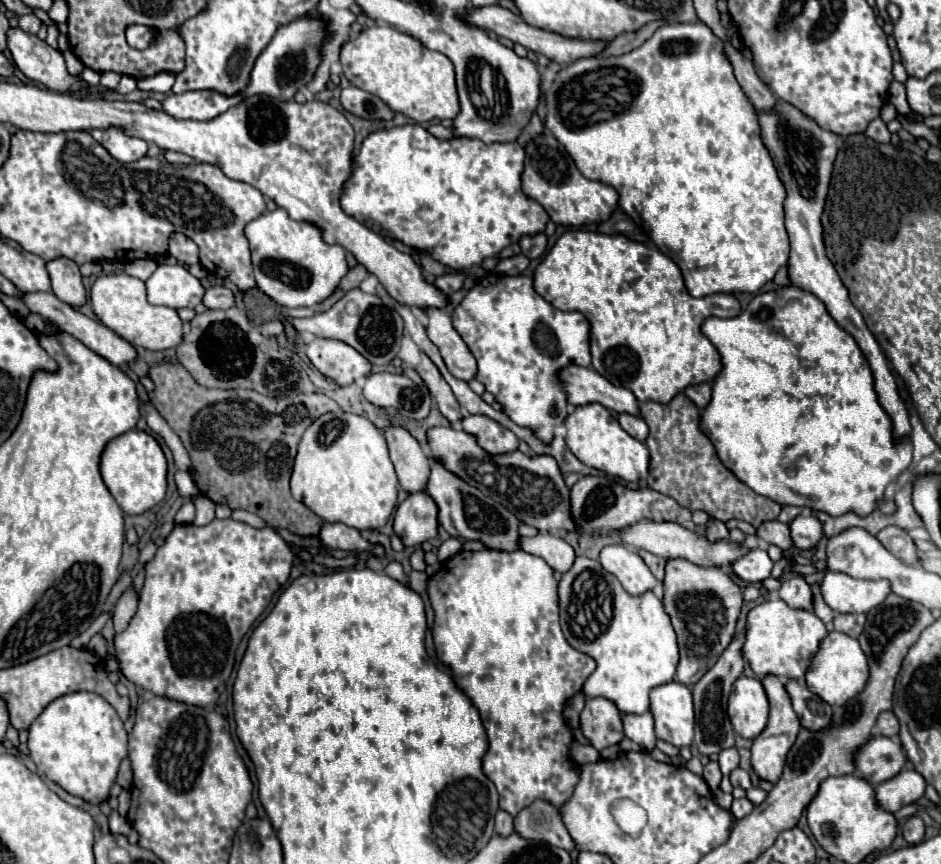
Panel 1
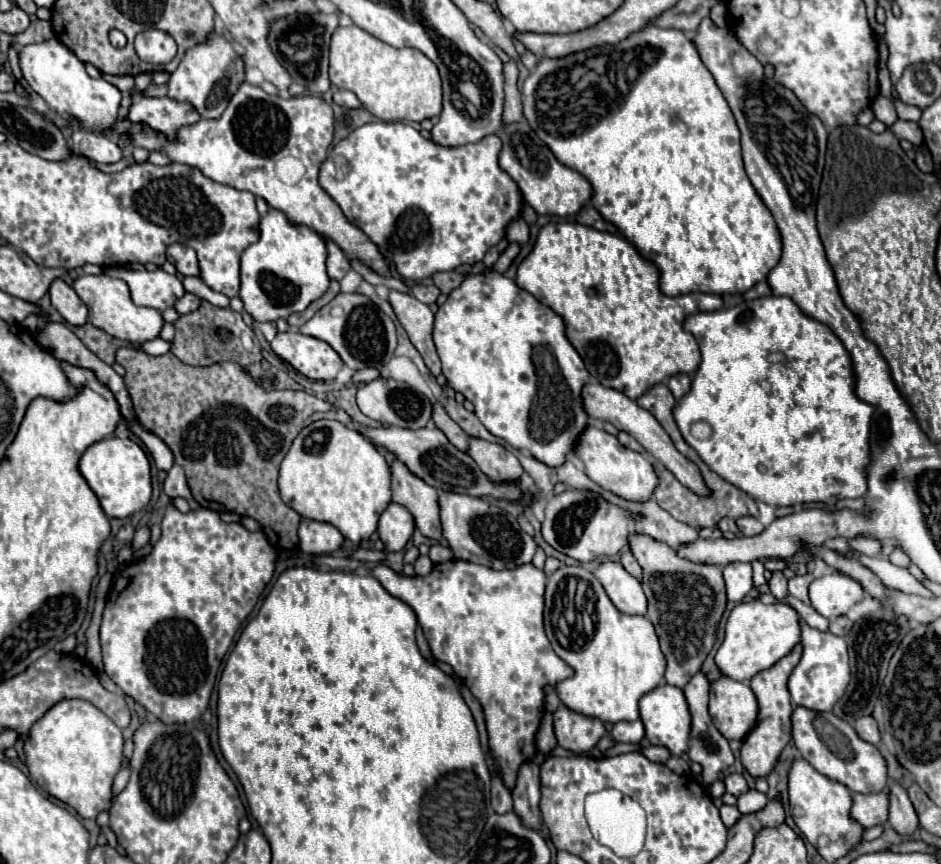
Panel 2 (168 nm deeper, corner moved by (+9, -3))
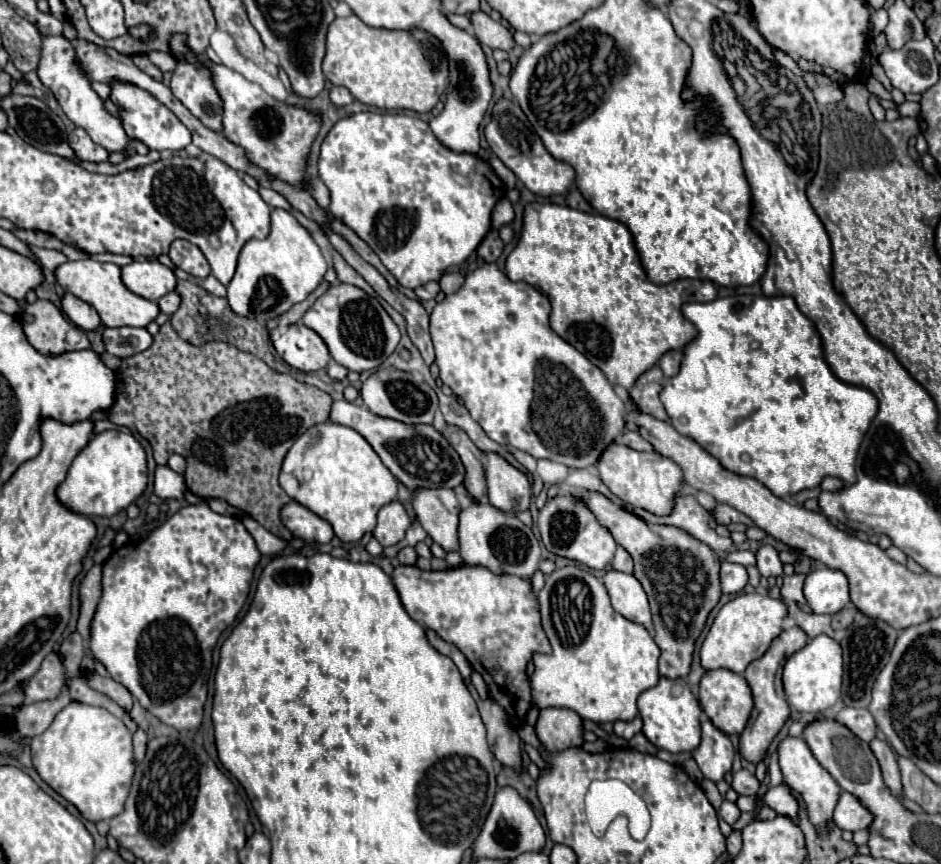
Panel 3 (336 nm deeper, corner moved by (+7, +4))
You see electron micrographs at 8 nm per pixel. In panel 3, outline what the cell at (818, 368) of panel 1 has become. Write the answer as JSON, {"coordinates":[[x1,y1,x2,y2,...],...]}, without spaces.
{"coordinates":[[727,296,727,298,717,298,713,302,689,302,683,304,681,308,683,316,695,324,697,328,697,338,685,348,685,358,681,364,681,370,677,376,667,378,661,390,661,402,665,404,665,410,671,418,673,428,683,434,693,438,703,450,713,454,723,468,739,474,739,476,749,476,765,484,775,496,787,496,787,494,797,494,807,488,815,488,821,484,825,476,835,476,841,478,845,484,853,484,855,480,855,458,859,444,867,432,867,426,871,418,877,414,877,398,863,388,851,388,849,384,841,382,829,364,825,362,823,354,823,344,821,336,815,328,815,324,799,312,795,300,791,296]]}

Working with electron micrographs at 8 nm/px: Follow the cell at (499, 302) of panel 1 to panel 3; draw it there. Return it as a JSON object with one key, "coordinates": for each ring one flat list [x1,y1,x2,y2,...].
{"coordinates":[[481,264,475,270,465,274,465,282,463,286,453,292,447,294,443,302,439,302,433,312,431,312,431,338,435,344,435,354,437,354,437,366,441,370,441,380,443,384,447,384,455,396,459,396,465,404,465,408,469,410,469,414,473,416,475,422,481,424,481,428,485,430,485,434,499,442,499,444,511,444,523,452,529,452,533,458,547,458,559,464,565,464,569,468,587,468,591,464,595,464,601,456,601,452,621,434,623,424,625,424,625,414,627,414,627,406,625,402,613,392,613,386,607,382,605,374,591,364,581,352,577,352,569,342,565,342,561,336,557,336,551,326,549,326,549,314,551,314,551,304,549,298,545,294,541,294,537,288,533,288,531,284,525,282,513,282,505,276,505,272,501,272,497,268,497,264]]}

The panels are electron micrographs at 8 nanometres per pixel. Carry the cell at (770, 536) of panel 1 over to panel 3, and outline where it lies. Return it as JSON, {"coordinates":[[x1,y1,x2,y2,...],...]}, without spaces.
{"coordinates":[[717,504,713,508,713,518,717,520,717,524,731,524,731,522,741,522,747,526,753,526,753,520,749,520,749,516,745,516,743,512,735,510,729,504]]}

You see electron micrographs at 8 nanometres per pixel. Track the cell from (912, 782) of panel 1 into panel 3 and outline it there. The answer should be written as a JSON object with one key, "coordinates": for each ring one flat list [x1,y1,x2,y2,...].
{"coordinates":[[841,792,841,798,837,802,833,822,841,830,857,832,861,828,869,828,873,824,873,814,857,800,857,796,849,792]]}

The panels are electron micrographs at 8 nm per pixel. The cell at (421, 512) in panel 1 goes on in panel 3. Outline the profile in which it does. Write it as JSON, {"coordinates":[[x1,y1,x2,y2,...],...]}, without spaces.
{"coordinates":[[393,500,379,510,373,536,381,542,381,546,393,546,405,538,409,524,411,520,407,510,401,506,399,500]]}

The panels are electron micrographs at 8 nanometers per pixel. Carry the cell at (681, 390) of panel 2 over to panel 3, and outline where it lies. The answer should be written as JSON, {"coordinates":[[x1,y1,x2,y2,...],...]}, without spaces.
{"coordinates":[[675,350,675,352,667,352,661,360,659,360,659,366,663,370,663,374,667,378,673,378,677,376,679,368,681,368,681,360,683,360,683,352,681,350]]}

